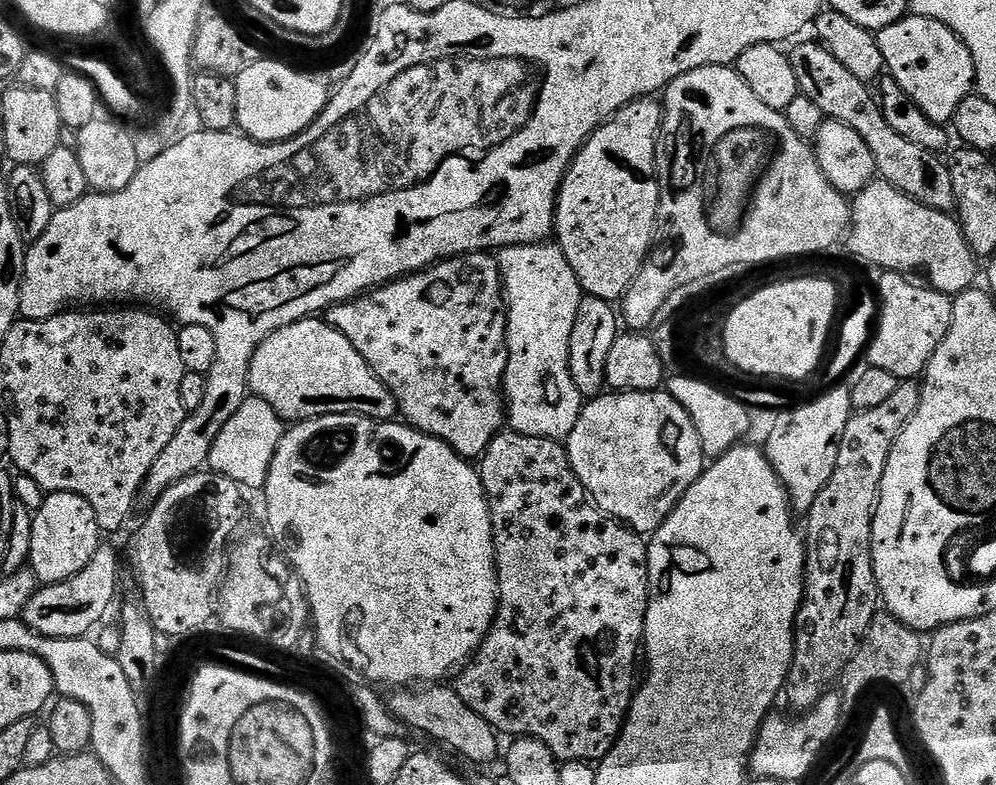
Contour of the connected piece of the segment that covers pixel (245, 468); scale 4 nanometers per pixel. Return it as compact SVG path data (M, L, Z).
M244 400L242 406L238 406L238 414L234 414L234 418L230 418L226 426L222 426L222 434L218 434L218 439L210 450L207 467L215 475L233 480L241 489L263 489L285 431L285 421L280 419L280 415L265 400Z

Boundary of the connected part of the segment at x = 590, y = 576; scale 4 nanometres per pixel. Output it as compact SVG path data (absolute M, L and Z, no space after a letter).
M511 430L501 431L499 436L492 439L484 455L479 457L478 471L484 492L488 495L492 515L492 533L496 543L496 577L500 580L500 606L496 610L496 620L487 638L482 641L467 667L455 677L456 693L466 706L470 706L470 710L474 710L474 714L482 717L491 728L496 729L497 733L504 735L505 732L508 738L522 736L534 738L546 745L560 762L565 760L599 762L620 737L634 695L632 679L636 676L636 655L639 657L642 652L644 623L648 610L648 545L645 537L633 532L631 528L612 519L611 516L604 515L592 503L582 482L574 474L572 463L568 460L567 447L561 441L530 438L526 434L518 434Z

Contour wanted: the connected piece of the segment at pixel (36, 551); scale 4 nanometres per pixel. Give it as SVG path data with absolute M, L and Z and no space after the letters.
M49 492L32 520L30 571L41 585L66 582L66 578L74 578L74 574L86 570L102 542L94 506L86 498L69 492Z

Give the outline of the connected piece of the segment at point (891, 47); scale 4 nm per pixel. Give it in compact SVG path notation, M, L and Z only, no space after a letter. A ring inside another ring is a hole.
M907 15L903 20L894 22L894 26L886 26L881 32L876 33L878 50L882 50L884 67L896 79L898 86L910 99L919 106L922 114L930 118L935 124L947 125L955 121L958 106L968 96L973 95L976 86L976 71L974 58L970 58L970 50L942 22L931 20L925 16Z

